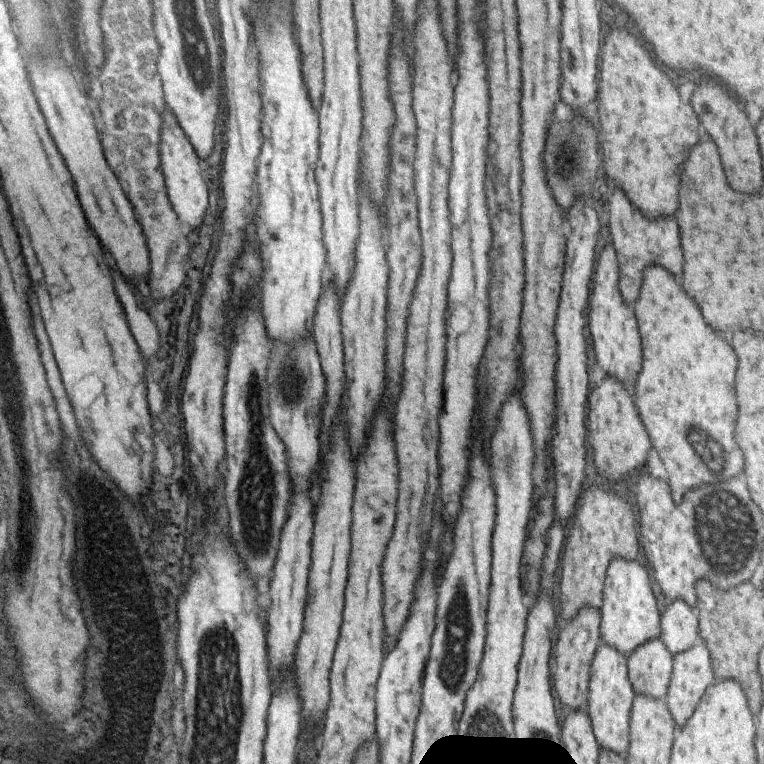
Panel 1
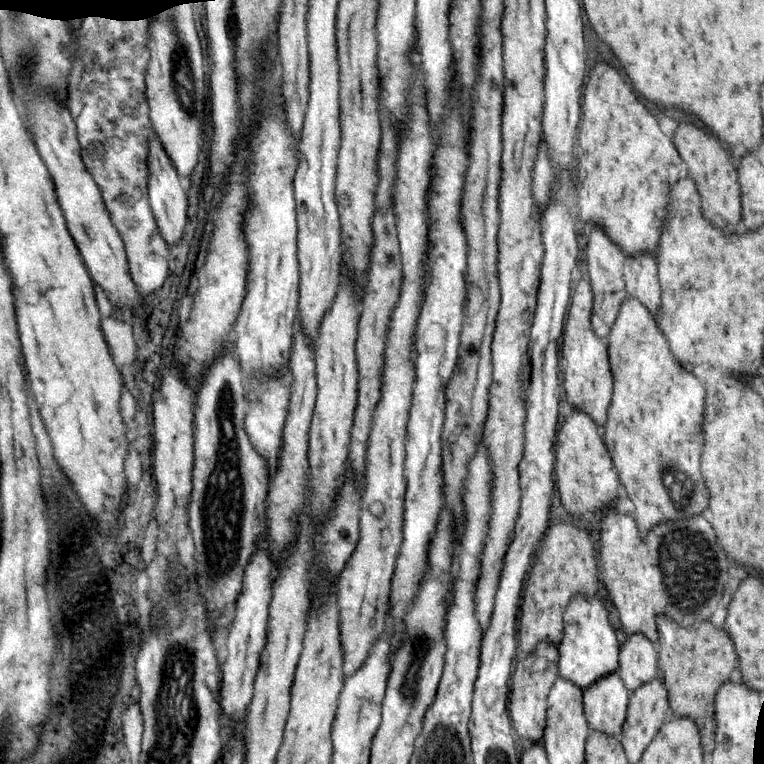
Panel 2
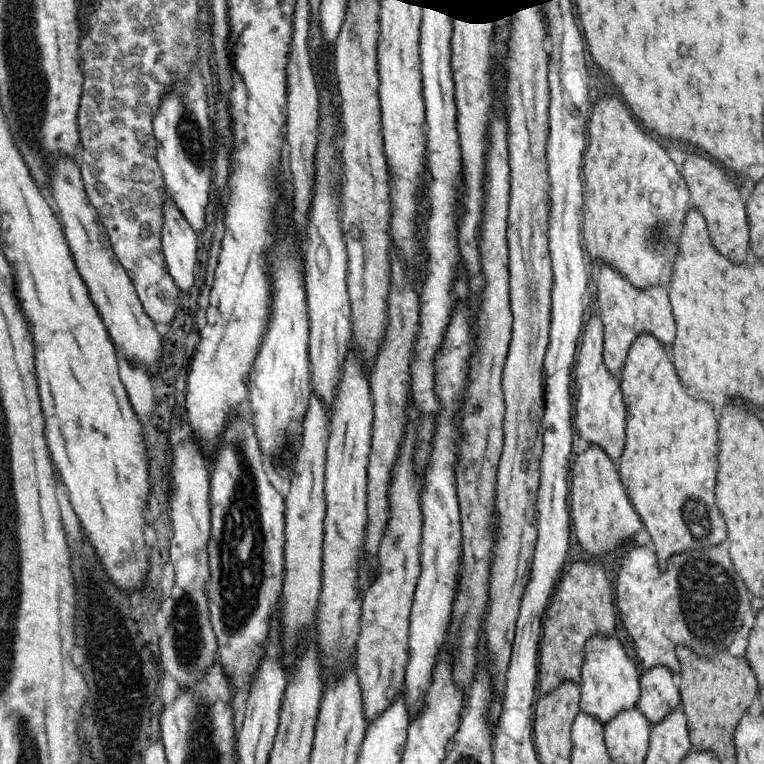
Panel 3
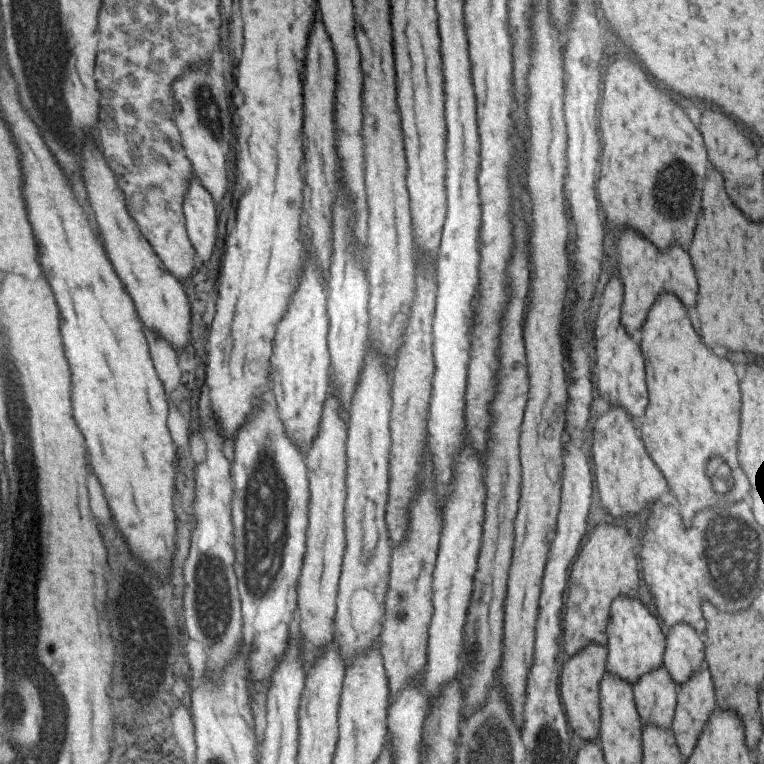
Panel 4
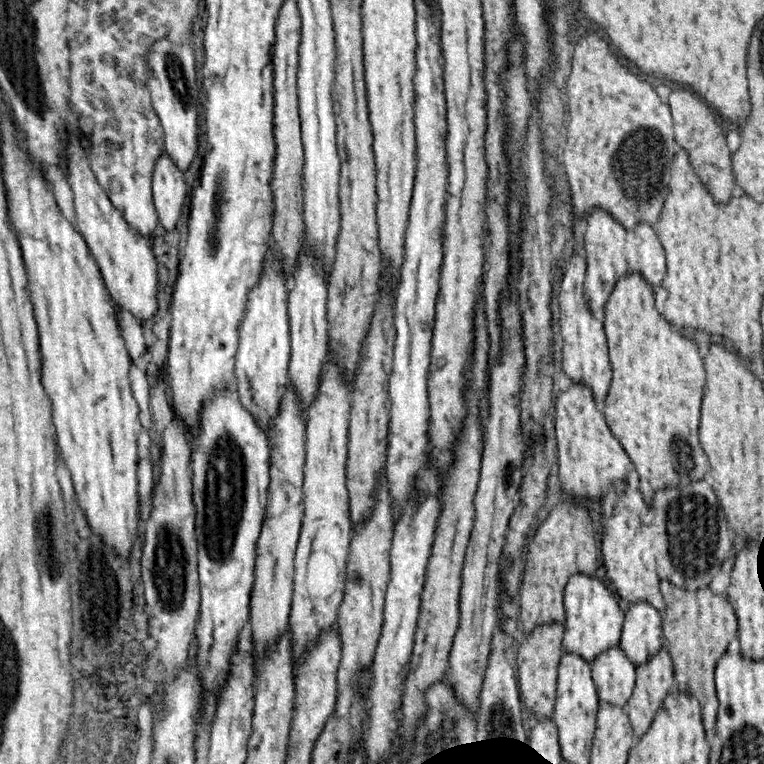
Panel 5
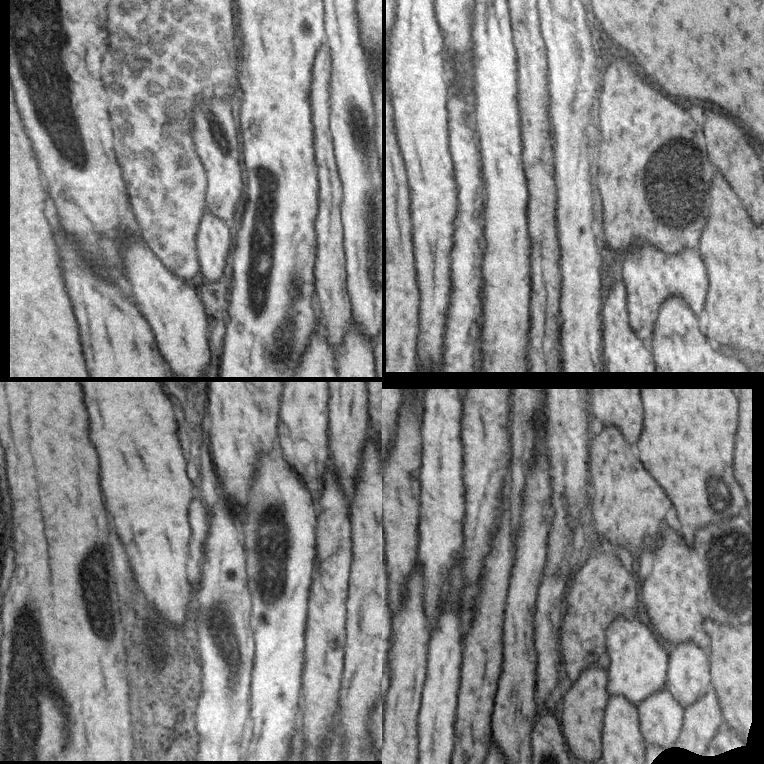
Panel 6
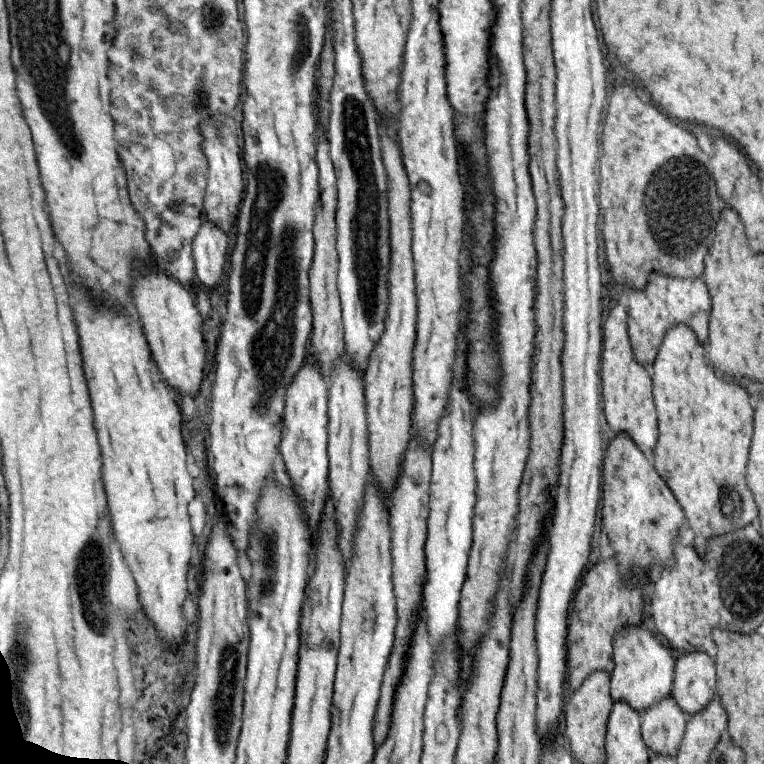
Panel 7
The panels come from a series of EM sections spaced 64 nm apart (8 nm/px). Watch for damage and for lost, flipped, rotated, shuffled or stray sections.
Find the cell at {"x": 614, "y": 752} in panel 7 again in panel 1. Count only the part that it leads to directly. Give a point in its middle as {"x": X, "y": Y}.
{"x": 609, "y": 699}

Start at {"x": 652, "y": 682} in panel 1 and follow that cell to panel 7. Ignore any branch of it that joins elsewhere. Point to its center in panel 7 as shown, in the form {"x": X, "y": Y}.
{"x": 661, "y": 726}

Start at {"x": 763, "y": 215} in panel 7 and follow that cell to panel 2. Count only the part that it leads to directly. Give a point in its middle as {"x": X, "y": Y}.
{"x": 706, "y": 162}

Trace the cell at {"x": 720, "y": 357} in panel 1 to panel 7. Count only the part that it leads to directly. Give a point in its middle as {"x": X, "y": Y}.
{"x": 703, "y": 423}

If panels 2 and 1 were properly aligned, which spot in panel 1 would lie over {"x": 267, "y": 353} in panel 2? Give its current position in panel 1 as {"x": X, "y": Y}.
{"x": 297, "y": 342}

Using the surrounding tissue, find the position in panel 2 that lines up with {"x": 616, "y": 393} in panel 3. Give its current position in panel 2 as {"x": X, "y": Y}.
{"x": 605, "y": 368}

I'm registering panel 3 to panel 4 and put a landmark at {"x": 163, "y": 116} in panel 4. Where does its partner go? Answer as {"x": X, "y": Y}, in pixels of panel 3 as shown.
{"x": 148, "y": 159}

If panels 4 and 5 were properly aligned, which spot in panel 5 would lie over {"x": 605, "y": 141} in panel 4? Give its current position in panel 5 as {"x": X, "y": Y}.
{"x": 571, "y": 109}

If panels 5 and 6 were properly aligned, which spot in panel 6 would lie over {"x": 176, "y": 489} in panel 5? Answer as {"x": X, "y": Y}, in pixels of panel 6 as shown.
{"x": 223, "y": 535}

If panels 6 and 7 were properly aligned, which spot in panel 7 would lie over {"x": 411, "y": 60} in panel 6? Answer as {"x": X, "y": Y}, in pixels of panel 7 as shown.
{"x": 417, "y": 68}

